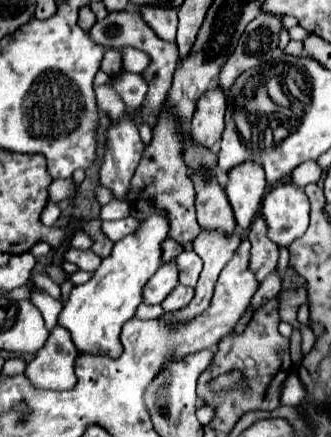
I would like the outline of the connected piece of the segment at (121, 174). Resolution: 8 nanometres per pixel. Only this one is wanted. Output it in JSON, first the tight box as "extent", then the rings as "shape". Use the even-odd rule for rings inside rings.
{"extent":[99,120,143,198],"shape":[[[119,120],[119,124],[109,126],[105,144],[107,148],[99,166],[99,182],[111,188],[117,198],[121,198],[125,196],[141,160],[143,142],[139,128],[131,124],[131,120]]]}

